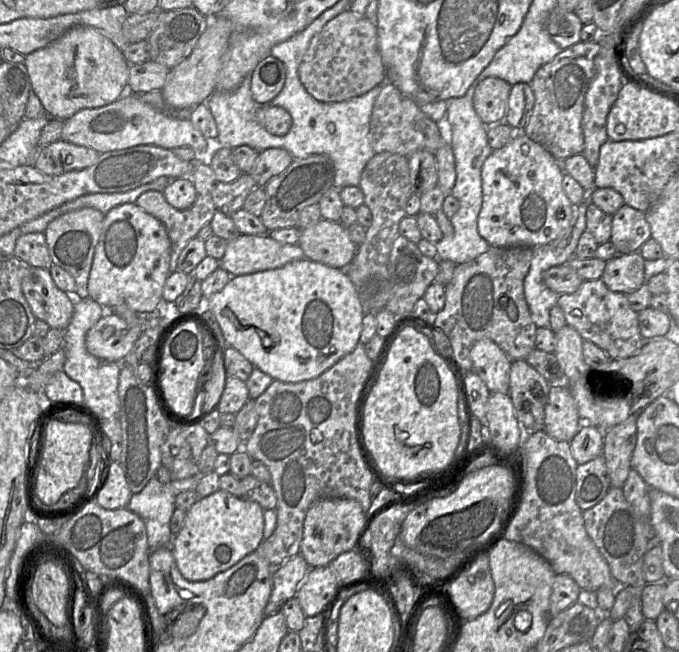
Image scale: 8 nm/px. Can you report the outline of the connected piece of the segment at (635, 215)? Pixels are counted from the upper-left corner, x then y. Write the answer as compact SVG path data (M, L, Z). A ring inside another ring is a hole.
M624 204L612 215L610 241L616 247L618 254L639 251L650 238L650 225L645 212Z

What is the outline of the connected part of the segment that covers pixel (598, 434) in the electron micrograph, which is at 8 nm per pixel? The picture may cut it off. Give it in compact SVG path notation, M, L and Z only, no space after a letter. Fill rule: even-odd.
M584 424L570 442L570 449L576 463L584 464L602 454L604 446L604 431Z

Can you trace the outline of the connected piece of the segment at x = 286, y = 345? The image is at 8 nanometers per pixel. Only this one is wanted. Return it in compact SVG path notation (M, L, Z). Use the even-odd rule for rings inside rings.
M307 258L289 262L280 268L231 277L222 290L205 299L205 304L202 308L208 308L214 314L227 346L231 346L239 351L255 368L259 368L262 372L271 376L273 380L281 382L300 382L314 379L332 367L342 357L351 353L359 343L364 317L364 308L359 300L354 284L345 271Z

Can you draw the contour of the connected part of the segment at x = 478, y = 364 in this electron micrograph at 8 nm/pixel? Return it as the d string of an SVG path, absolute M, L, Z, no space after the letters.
M488 338L476 341L470 350L472 371L486 384L490 393L509 394L509 373L512 360Z

